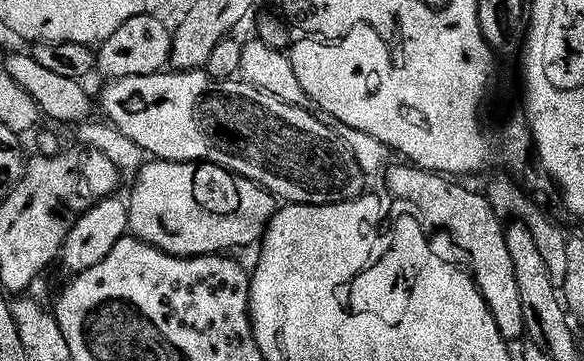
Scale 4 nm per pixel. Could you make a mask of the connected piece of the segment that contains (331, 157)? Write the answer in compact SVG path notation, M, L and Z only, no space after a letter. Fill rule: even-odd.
M256 37L250 38L250 43L246 42L242 49L242 63L239 72L240 78L245 78L249 83L237 83L238 81L221 82L212 79L205 69L196 71L183 71L180 73L158 73L156 75L144 75L143 77L123 77L122 79L114 79L106 82L105 88L101 91L101 111L118 127L121 131L112 131L109 127L104 127L101 123L93 123L89 121L80 128L81 139L86 148L94 151L102 151L105 156L117 166L118 171L122 173L136 173L141 170L146 162L147 156L141 152L143 150L153 159L166 159L167 161L175 161L176 163L217 163L220 167L226 167L228 171L234 171L236 175L241 175L245 179L250 179L259 184L260 187L266 187L273 192L274 196L280 197L286 204L306 203L312 207L322 207L323 205L331 205L332 203L345 203L351 199L360 198L364 194L365 176L359 169L359 161L355 161L355 153L351 153L351 149L347 149L347 145L343 145L343 141L339 141L339 137L335 137L335 133L331 133L331 129L327 129L327 125L321 124L313 115L312 110L304 111L301 107L308 108L310 106L307 93L303 89L303 85L299 85L299 77L295 77L295 69L291 65L288 54L284 50L271 48L261 39Z

